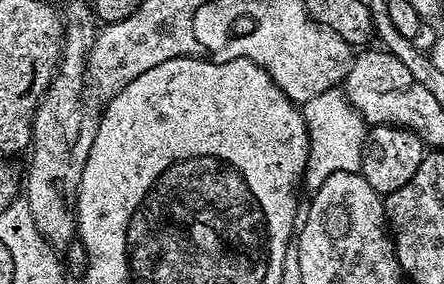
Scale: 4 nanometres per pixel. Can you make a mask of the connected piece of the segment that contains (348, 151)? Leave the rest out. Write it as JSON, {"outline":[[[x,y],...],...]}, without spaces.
{"outline":[[[332,88],[321,92],[321,96],[313,96],[313,100],[302,103],[301,109],[309,136],[307,171],[303,173],[302,185],[314,192],[325,184],[329,176],[333,176],[333,172],[360,173],[363,141],[367,139],[369,126],[351,107],[342,89]]]}

